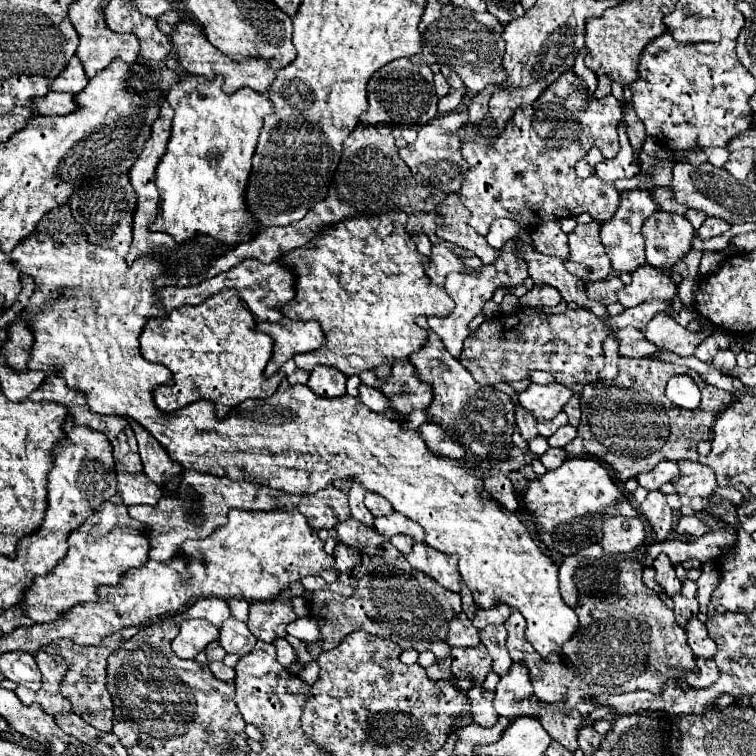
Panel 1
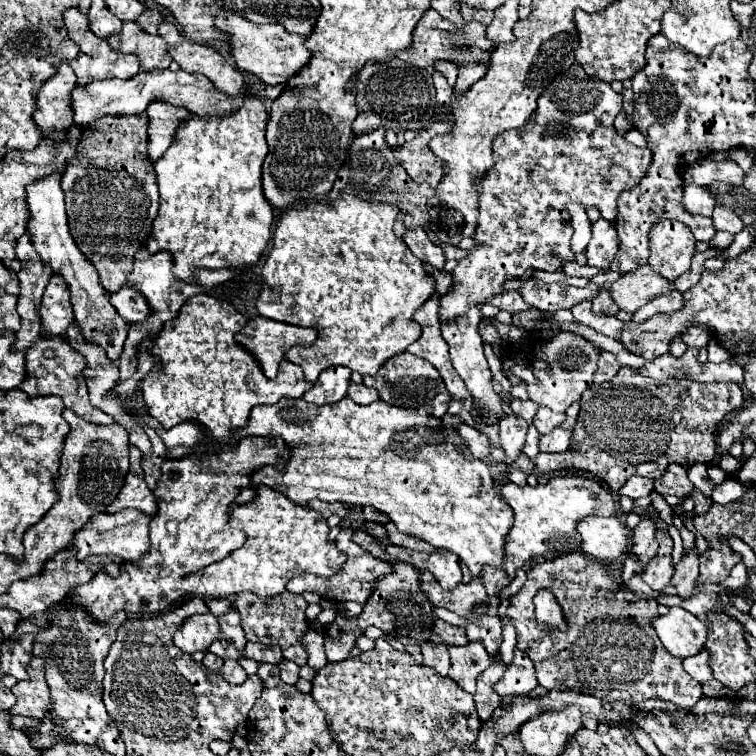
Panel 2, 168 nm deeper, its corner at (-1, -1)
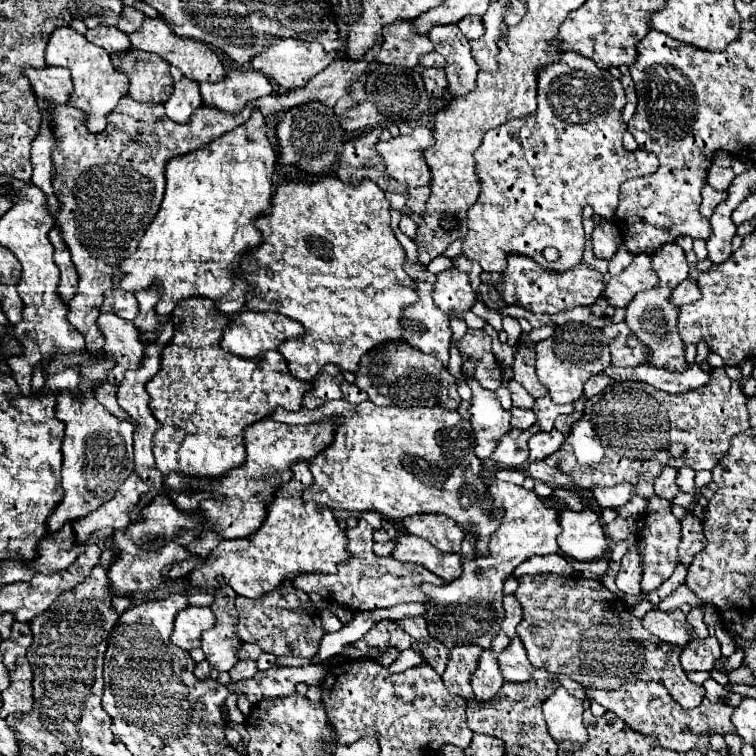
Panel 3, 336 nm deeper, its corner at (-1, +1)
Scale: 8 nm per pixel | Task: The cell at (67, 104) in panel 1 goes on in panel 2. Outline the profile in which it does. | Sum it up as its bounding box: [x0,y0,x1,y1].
[72,71,244,125]

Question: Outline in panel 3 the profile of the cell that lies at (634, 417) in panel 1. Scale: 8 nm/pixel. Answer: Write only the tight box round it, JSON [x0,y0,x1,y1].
[544,368,748,497]

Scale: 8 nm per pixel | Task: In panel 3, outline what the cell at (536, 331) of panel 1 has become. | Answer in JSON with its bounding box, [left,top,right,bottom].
[670,277,700,307]

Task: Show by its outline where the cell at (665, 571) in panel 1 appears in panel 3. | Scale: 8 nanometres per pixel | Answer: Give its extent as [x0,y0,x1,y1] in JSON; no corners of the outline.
[638,497,680,593]

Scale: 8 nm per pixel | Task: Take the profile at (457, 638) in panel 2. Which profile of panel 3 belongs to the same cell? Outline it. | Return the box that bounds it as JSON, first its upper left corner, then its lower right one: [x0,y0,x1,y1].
[396,617,428,639]

